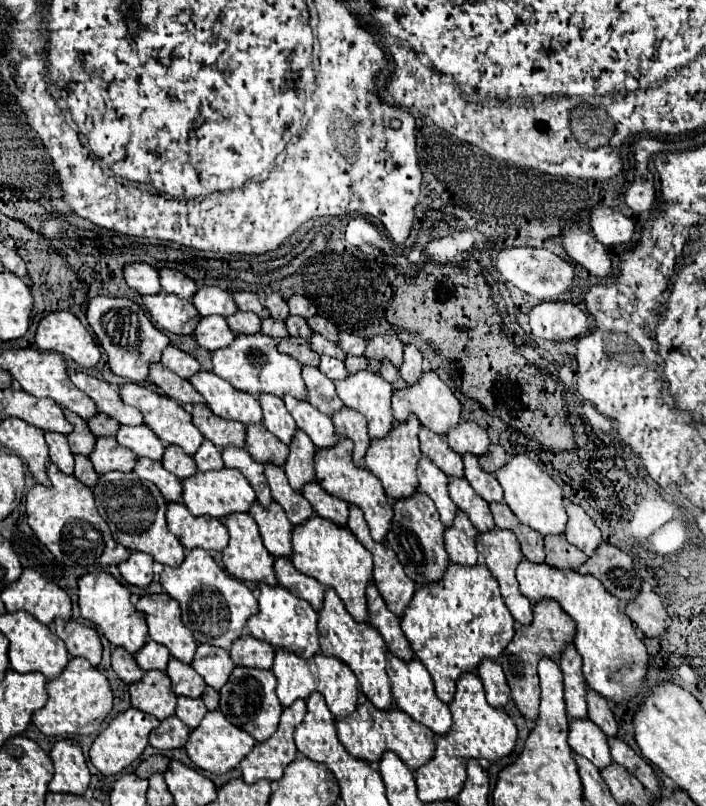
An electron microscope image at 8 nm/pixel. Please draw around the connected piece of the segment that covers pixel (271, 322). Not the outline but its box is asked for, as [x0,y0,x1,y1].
[260,317,288,337]

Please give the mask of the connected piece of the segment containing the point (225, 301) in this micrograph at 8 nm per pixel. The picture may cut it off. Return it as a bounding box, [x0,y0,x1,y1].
[192,285,238,317]

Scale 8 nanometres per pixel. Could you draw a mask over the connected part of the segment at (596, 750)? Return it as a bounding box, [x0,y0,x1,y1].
[568,719,612,769]

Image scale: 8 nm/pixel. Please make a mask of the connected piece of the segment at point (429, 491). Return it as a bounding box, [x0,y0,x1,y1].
[418,457,456,527]

